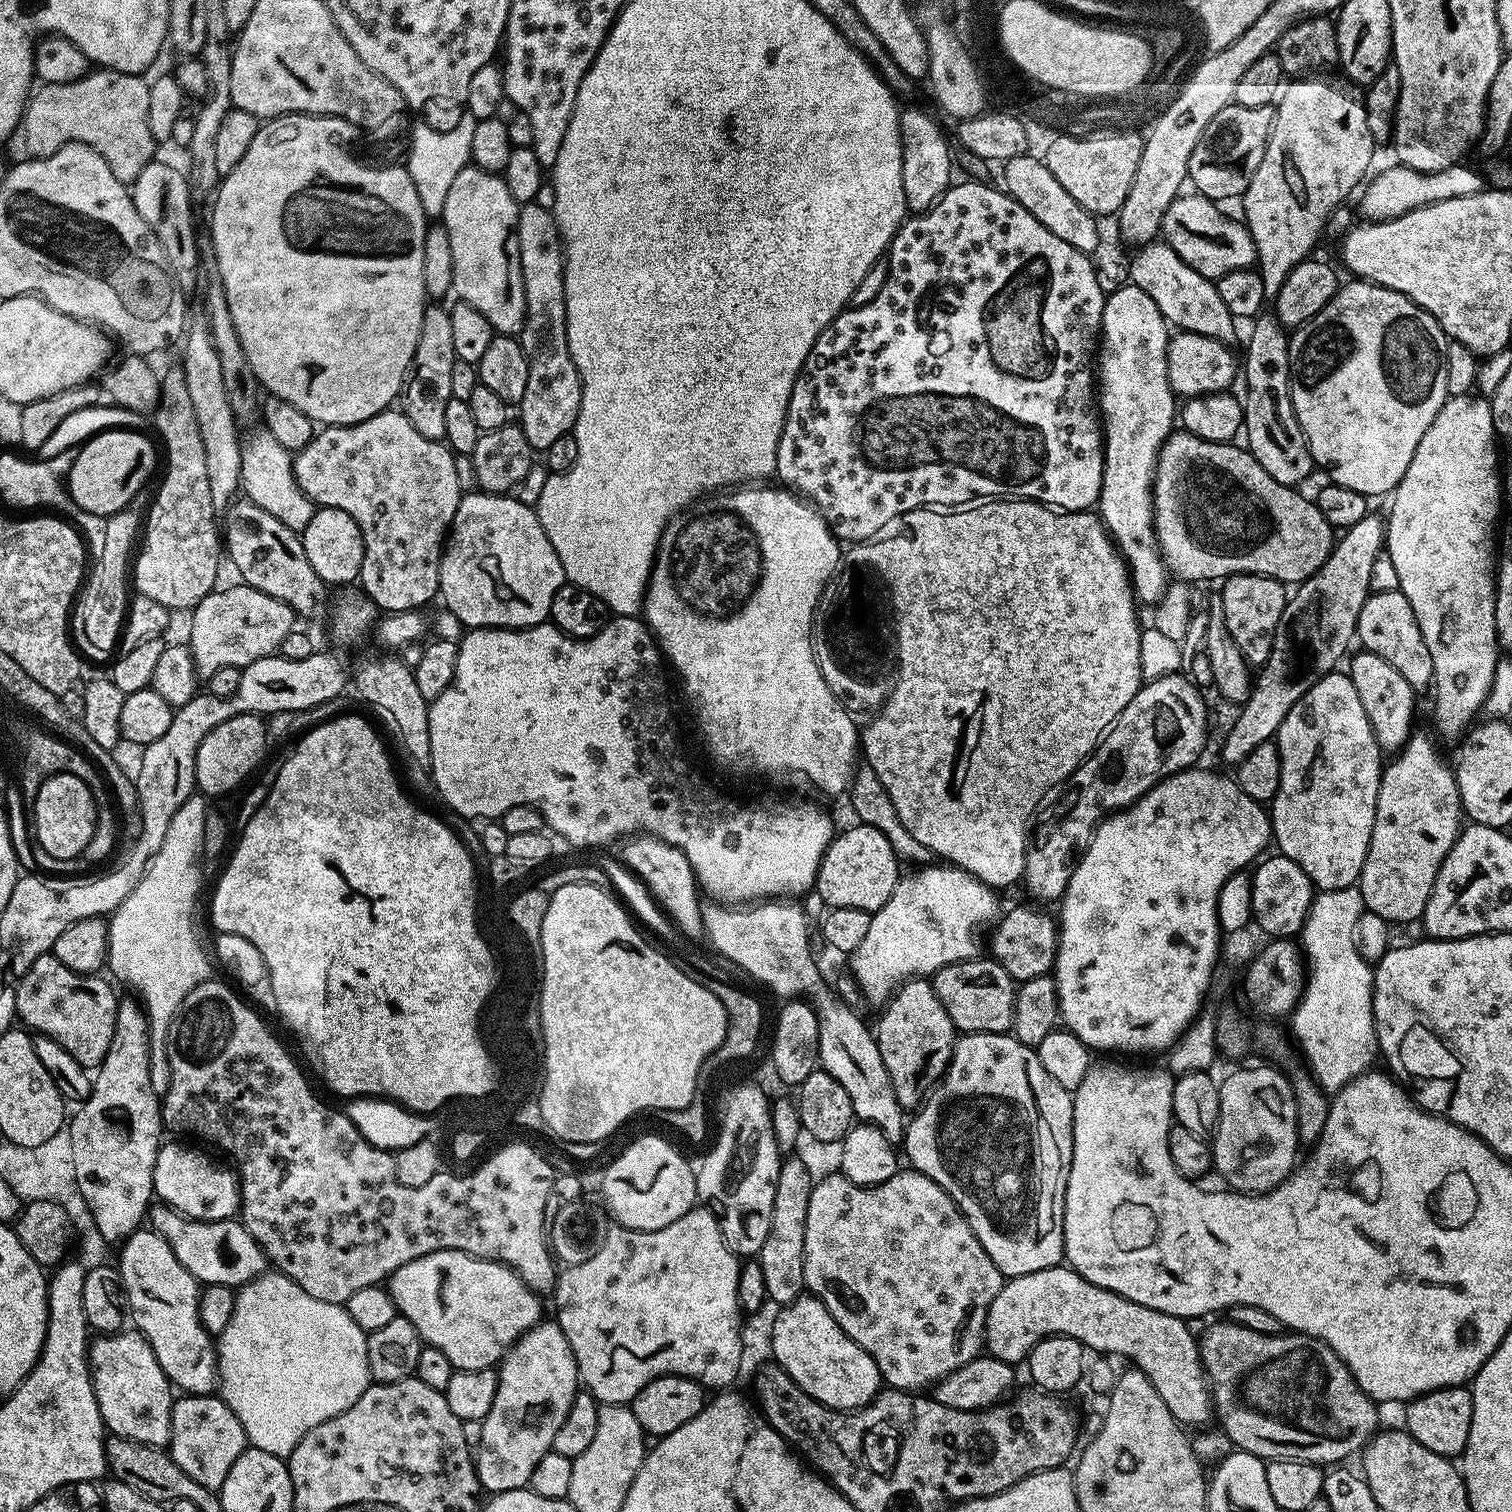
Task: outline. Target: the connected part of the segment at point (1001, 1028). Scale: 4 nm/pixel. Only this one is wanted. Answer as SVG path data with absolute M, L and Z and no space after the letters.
M960 960L956 964L938 969L935 976L931 977L931 982L934 994L938 994L942 1006L946 1006L946 1014L950 1014L950 1022L954 1022L957 1033L1007 1033L1011 1029L1018 984L997 960Z

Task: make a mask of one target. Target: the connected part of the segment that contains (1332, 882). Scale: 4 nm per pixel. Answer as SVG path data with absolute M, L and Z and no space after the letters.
M1340 670L1323 676L1286 714L1274 743L1280 755L1280 781L1278 794L1270 801L1270 819L1279 855L1298 862L1319 891L1353 887L1362 874L1366 850L1370 850L1382 764L1380 747L1354 682Z

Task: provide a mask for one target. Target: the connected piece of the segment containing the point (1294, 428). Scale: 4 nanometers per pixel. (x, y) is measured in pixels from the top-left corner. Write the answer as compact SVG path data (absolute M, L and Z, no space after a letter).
M1272 310L1261 311L1260 315L1251 321L1252 333L1248 336L1248 349L1242 352L1242 384L1248 389L1242 395L1244 405L1243 435L1248 435L1246 447L1252 456L1278 482L1291 486L1300 486L1311 472L1314 472L1312 455L1308 449L1306 438L1302 434L1302 426L1294 414L1294 402L1290 398L1290 354L1288 353L1289 333L1285 331L1276 313Z

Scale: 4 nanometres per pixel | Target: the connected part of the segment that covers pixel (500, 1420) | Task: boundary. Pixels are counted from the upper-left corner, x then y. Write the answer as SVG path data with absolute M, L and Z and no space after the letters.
M541 1322L521 1336L498 1365L494 1406L479 1425L480 1449L474 1452L476 1477L485 1493L495 1494L528 1487L534 1466L552 1451L554 1434L566 1422L578 1391L576 1359L559 1324Z

